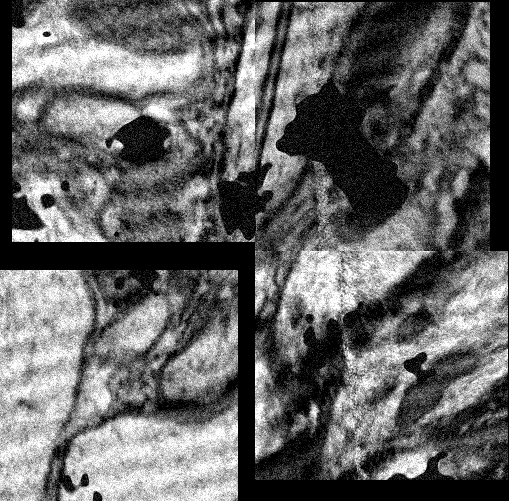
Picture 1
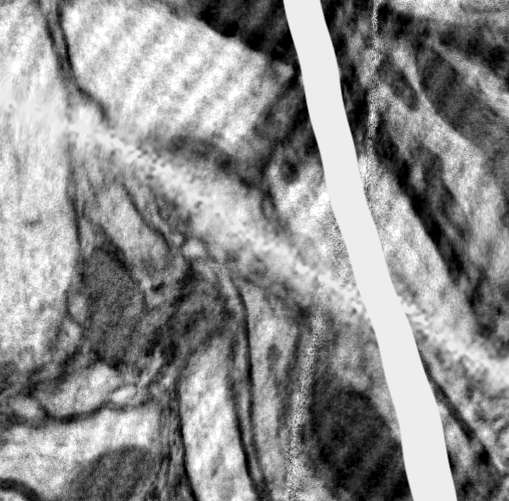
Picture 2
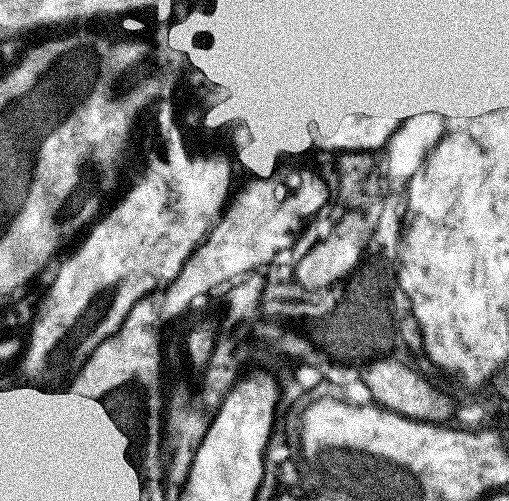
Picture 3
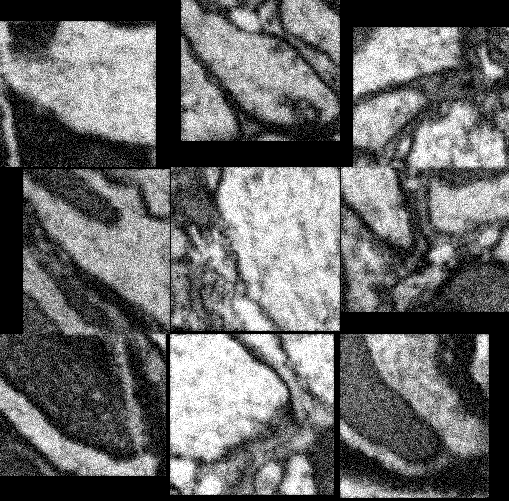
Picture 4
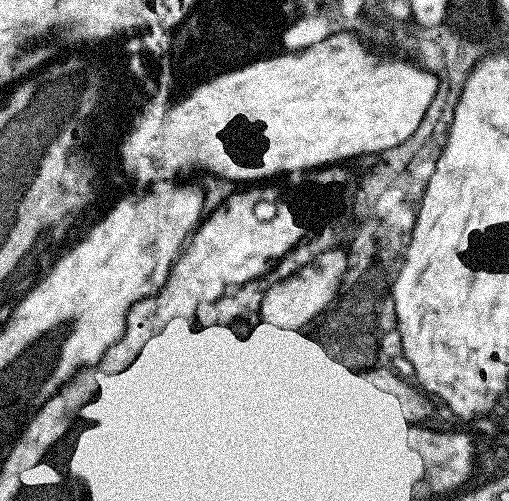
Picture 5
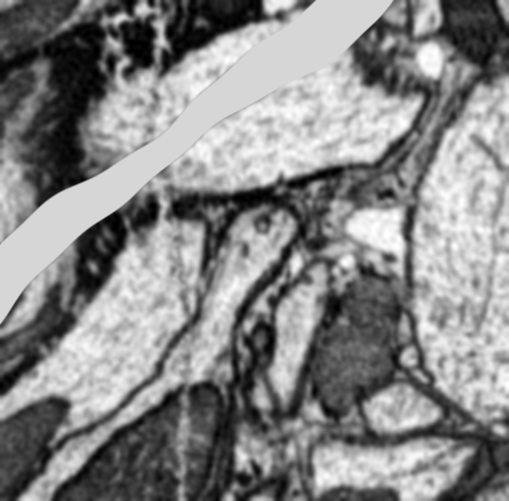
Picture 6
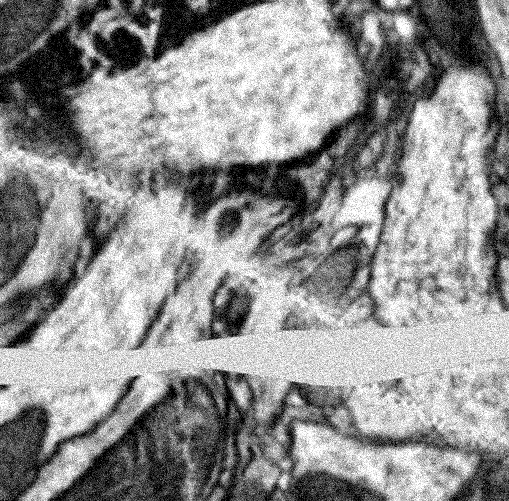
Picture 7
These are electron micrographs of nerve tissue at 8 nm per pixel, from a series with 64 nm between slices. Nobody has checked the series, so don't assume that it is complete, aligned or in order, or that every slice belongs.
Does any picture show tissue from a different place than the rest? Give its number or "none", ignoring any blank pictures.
none

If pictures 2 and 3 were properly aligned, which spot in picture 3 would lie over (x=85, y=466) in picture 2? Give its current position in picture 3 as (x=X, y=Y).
(x=414, y=468)

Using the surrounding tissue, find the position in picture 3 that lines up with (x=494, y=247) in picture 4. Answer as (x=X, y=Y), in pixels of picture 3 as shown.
(x=359, y=382)

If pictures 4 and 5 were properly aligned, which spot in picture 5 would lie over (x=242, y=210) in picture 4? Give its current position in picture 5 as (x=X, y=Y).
(x=424, y=269)

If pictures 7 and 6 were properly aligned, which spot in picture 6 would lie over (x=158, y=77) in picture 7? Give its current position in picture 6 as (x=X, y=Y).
(x=161, y=87)

